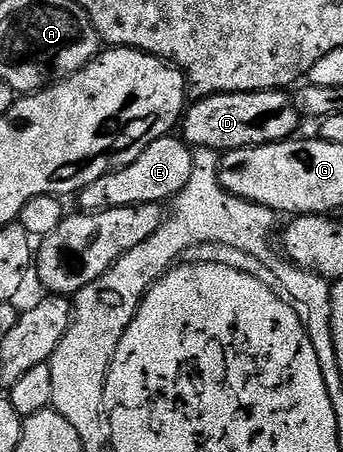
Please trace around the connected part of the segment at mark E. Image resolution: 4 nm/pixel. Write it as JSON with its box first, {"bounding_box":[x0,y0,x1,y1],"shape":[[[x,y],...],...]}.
{"bounding_box":[78,137,193,211],"shape":[[[164,137],[153,141],[153,145],[149,145],[149,149],[145,149],[145,153],[141,153],[141,157],[137,157],[137,161],[133,161],[124,167],[118,167],[117,170],[110,171],[108,175],[97,177],[97,181],[85,185],[82,191],[78,192],[78,206],[85,211],[104,211],[114,207],[136,207],[142,203],[170,201],[174,199],[178,191],[185,189],[185,185],[189,181],[189,173],[193,173],[192,154],[192,148],[182,138]]]}

